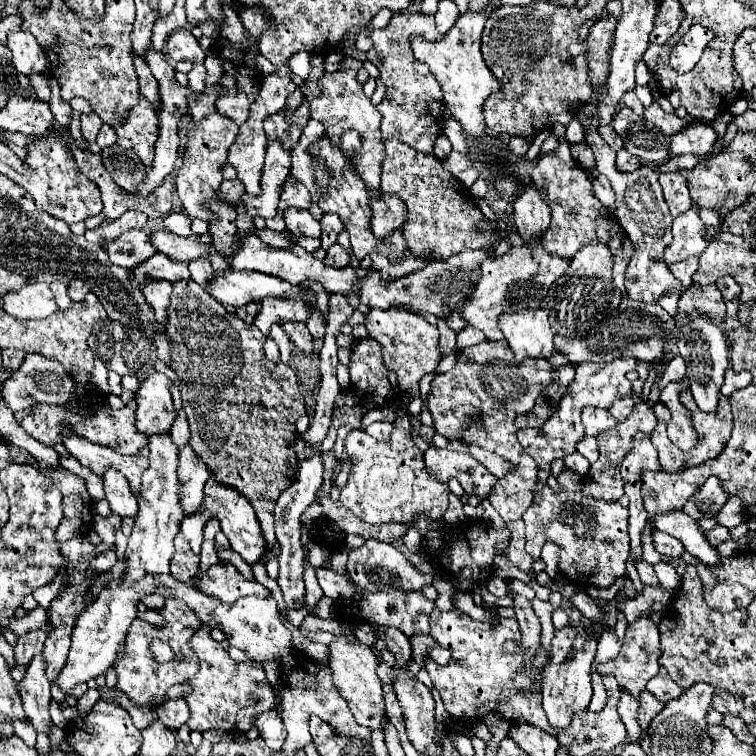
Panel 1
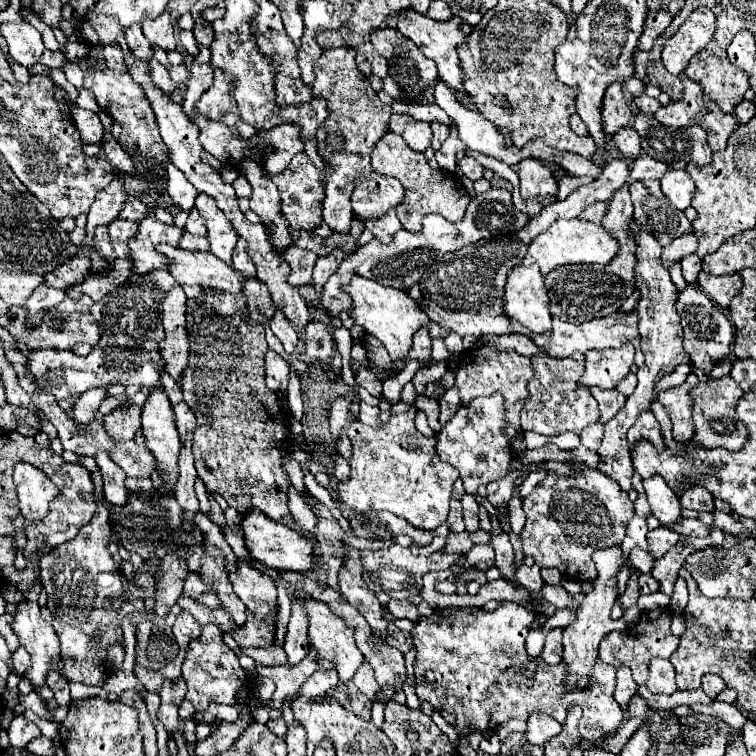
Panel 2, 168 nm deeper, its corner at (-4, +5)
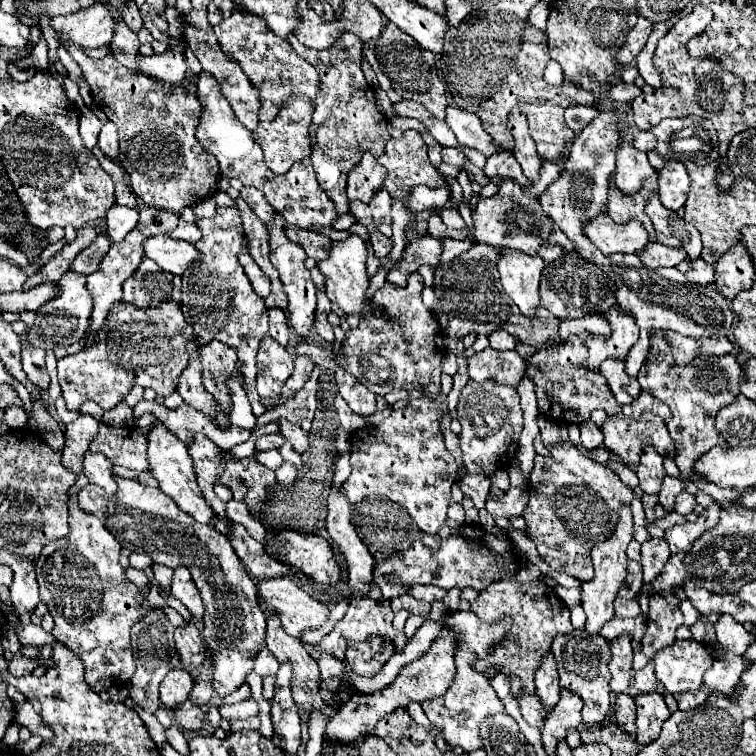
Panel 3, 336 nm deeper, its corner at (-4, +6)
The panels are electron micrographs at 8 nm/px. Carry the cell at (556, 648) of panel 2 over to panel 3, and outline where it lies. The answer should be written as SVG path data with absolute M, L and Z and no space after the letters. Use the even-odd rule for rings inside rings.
M549 650L547 656L543 656L537 672L535 672L535 686L537 686L537 696L541 698L543 706L551 710L559 702L559 674L557 674L557 660L553 652Z

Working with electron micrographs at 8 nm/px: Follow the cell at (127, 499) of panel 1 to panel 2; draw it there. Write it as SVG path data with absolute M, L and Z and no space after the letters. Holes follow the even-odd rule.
M105 451L95 453L95 463L97 463L103 483L105 483L105 499L113 505L125 505L127 503L125 471L117 463L113 463L113 459Z

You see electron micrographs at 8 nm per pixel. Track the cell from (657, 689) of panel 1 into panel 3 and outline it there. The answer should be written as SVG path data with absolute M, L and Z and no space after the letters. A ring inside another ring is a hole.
M647 662L645 668L635 674L635 688L643 694L659 690L659 680L655 678L655 664L653 662Z

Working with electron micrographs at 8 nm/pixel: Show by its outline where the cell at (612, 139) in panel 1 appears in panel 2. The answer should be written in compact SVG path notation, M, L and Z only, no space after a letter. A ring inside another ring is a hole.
M633 127L621 129L613 141L619 147L619 151L629 159L635 159L641 153L641 137Z

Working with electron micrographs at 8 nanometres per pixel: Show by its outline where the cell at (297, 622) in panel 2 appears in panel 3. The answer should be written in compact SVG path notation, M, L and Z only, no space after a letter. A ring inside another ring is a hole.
M281 662L275 682L275 696L271 702L271 718L273 718L273 730L279 736L279 744L287 754L297 754L299 750L299 714L295 708L295 702L291 700L291 664Z

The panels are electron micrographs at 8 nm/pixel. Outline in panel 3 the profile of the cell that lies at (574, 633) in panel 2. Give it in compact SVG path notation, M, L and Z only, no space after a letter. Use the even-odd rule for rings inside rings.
M623 506L619 510L619 522L617 522L615 534L607 542L603 542L591 550L591 558L593 558L593 566L595 566L595 578L581 584L581 606L587 614L585 632L589 632L589 634L599 634L603 624L613 618L613 600L617 598L617 592L619 592L619 588L627 576L629 560L625 556L625 548L631 540L633 540L633 516L631 516L629 506Z

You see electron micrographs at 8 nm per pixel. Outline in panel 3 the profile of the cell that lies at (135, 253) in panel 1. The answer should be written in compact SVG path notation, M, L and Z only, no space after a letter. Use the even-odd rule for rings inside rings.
M111 206L107 210L107 234L111 242L121 242L127 232L135 228L139 222L139 212L135 208L125 208L125 206Z

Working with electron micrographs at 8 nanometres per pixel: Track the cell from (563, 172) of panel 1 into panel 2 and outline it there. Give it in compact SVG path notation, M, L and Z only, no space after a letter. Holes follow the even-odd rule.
M595 203L595 205L591 205L585 213L581 213L579 219L587 219L587 221L601 221L603 215L605 215L605 211L607 211L607 205L605 205L605 203Z

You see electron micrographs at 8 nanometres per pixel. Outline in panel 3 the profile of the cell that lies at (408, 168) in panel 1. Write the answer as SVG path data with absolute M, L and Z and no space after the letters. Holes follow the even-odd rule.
M407 130L399 140L391 138L387 142L385 154L377 158L381 166L387 168L387 180L385 180L385 188L389 190L393 200L401 200L405 210L415 218L415 220L429 220L431 216L435 216L435 212L411 212L411 208L407 208L407 196L411 196L411 188L415 184L427 184L427 186L439 186L445 184L443 176L439 174L439 170L429 162L427 158L427 144L423 142L421 134L417 130Z

